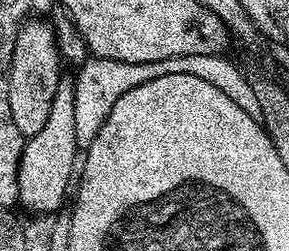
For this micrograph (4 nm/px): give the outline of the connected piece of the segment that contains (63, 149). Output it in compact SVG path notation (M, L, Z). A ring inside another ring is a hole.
M67 75L60 76L43 128L24 142L18 165L18 202L20 206L37 213L51 215L62 208L61 203L69 187L73 169L75 167L76 170L77 167L79 148L74 130L74 90L74 80Z

